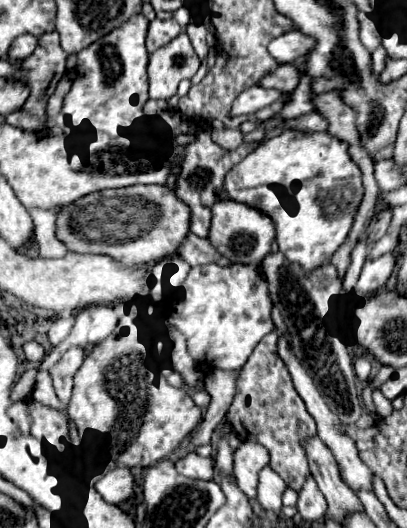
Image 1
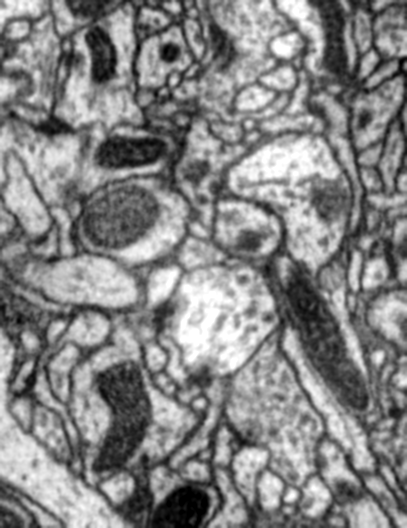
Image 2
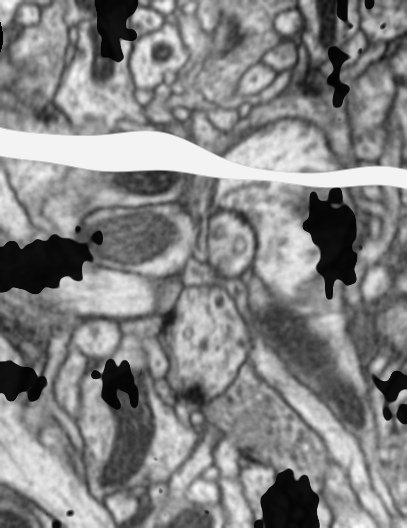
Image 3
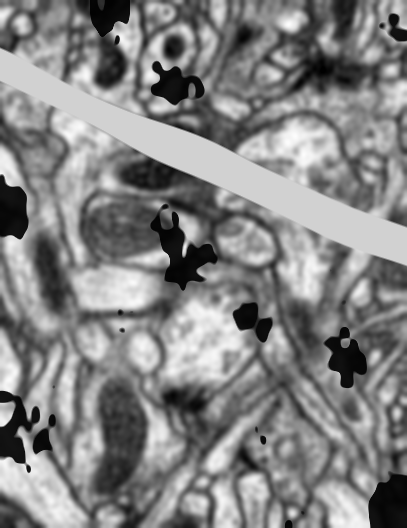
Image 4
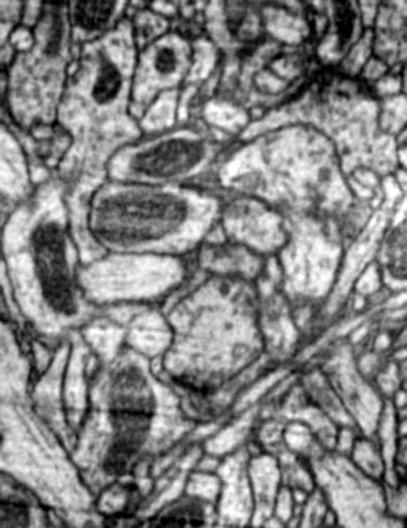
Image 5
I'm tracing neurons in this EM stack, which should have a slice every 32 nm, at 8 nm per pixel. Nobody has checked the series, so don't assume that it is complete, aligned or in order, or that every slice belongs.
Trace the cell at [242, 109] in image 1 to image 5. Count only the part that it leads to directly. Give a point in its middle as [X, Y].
[265, 81]

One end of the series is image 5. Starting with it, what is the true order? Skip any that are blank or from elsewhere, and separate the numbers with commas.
5, 4, 3, 2, 1

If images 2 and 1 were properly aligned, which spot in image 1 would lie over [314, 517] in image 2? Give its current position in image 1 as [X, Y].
[311, 522]

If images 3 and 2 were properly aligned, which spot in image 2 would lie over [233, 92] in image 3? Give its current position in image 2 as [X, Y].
[233, 106]

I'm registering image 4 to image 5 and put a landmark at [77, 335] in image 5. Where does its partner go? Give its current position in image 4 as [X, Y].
[70, 342]

